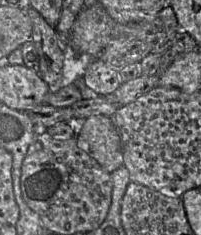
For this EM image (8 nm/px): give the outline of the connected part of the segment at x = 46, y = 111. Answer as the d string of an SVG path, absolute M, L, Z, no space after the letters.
M46 104L31 108L26 112L34 124L34 135L47 131L47 128L58 122L67 122L74 130L75 136L79 133L86 119L74 118L70 107L56 108Z

